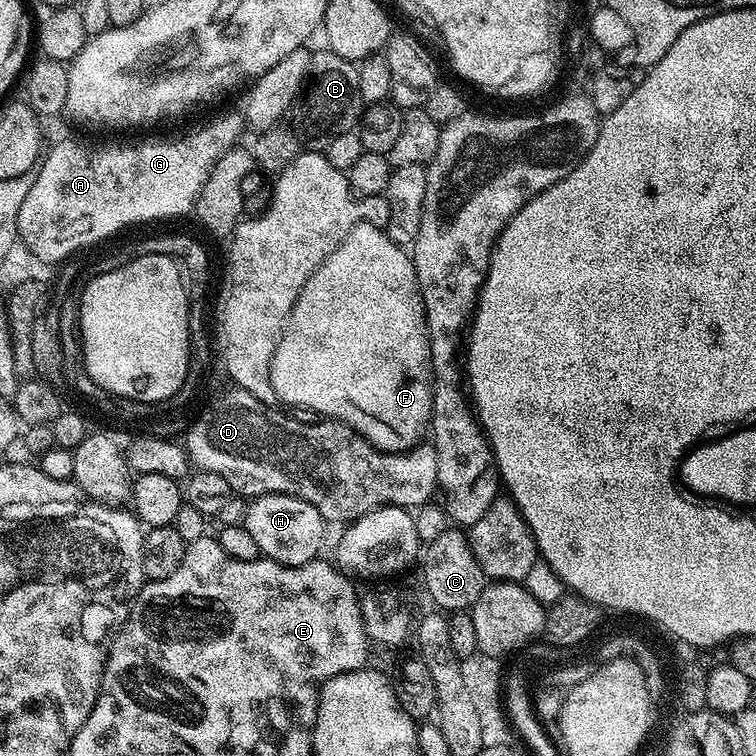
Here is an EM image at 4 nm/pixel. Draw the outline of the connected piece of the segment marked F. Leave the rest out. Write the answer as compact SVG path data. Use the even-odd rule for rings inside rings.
M367 222L356 224L350 230L350 234L346 234L346 238L338 246L338 250L334 250L334 254L330 254L322 262L322 266L318 266L318 270L314 270L314 274L306 282L306 286L302 286L292 307L292 312L288 315L288 326L284 330L284 337L280 339L272 355L270 382L274 386L274 394L281 405L293 404L296 408L317 412L315 414L317 417L347 424L359 436L368 440L379 452L403 454L412 451L425 439L432 418L432 355L428 345L428 323L424 317L424 303L418 286L416 268L412 264L412 257L401 245L395 244L388 237L388 233L383 227Z

